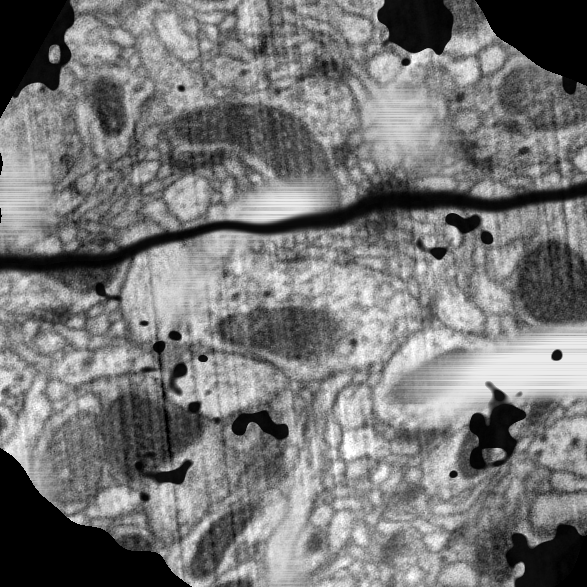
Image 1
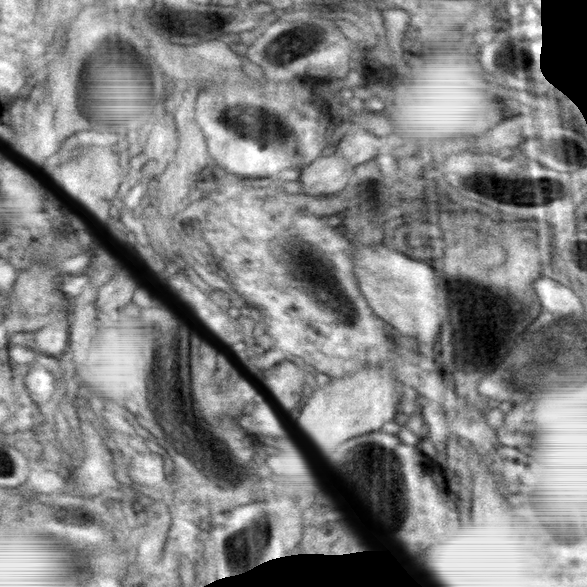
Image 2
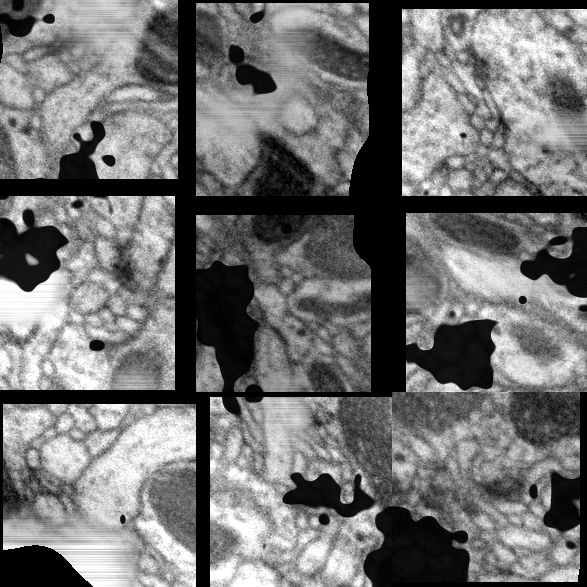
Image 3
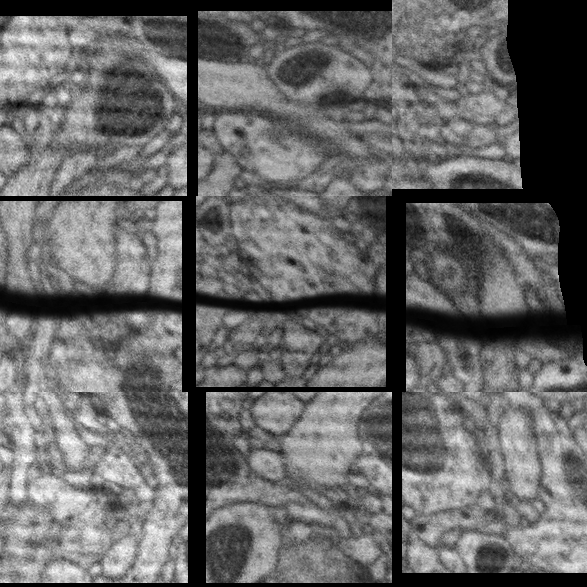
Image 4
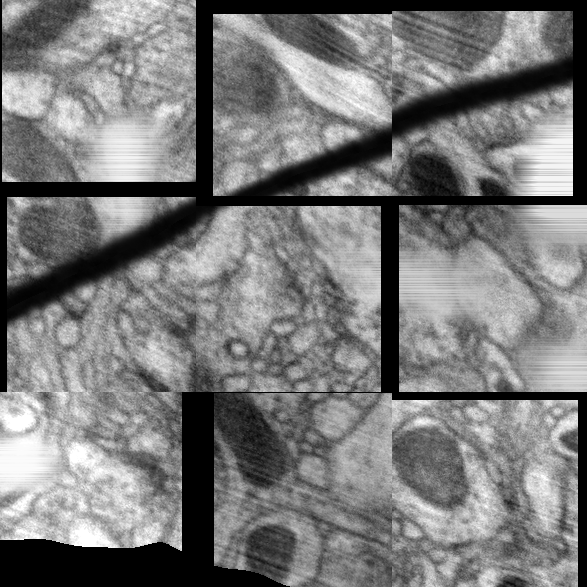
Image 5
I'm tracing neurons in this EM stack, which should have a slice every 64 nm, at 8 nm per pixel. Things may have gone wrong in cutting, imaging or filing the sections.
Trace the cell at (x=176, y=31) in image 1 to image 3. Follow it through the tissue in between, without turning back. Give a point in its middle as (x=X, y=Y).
(x=312, y=557)

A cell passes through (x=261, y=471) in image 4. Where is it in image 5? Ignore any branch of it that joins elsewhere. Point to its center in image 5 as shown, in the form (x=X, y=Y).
(x=311, y=469)

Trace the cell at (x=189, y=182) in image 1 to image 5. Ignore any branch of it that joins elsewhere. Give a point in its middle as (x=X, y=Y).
(x=333, y=418)

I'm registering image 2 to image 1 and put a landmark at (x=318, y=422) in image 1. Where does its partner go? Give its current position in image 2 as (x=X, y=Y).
(x=366, y=189)

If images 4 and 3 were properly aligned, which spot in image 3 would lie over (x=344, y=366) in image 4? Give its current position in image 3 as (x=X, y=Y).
(x=156, y=428)

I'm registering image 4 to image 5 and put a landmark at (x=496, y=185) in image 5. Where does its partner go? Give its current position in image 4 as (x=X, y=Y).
(x=461, y=219)

